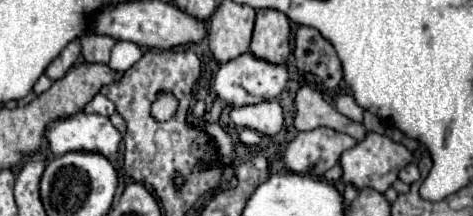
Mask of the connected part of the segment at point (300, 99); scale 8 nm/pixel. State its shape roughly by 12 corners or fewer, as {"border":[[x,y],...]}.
{"border":[[301,86],[293,126],[301,132],[329,126],[357,140],[365,128]]}

